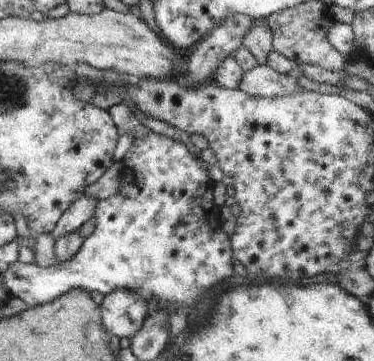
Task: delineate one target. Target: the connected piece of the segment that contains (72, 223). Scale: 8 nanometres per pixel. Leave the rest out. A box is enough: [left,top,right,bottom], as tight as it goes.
[51,196,98,239]

